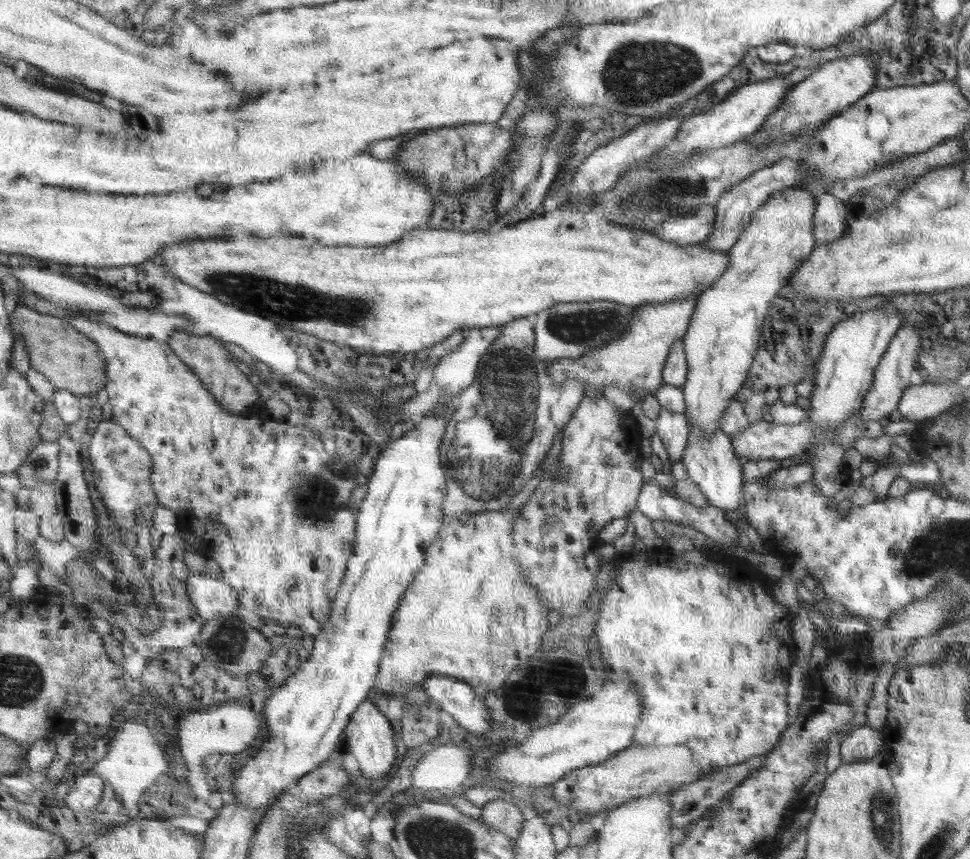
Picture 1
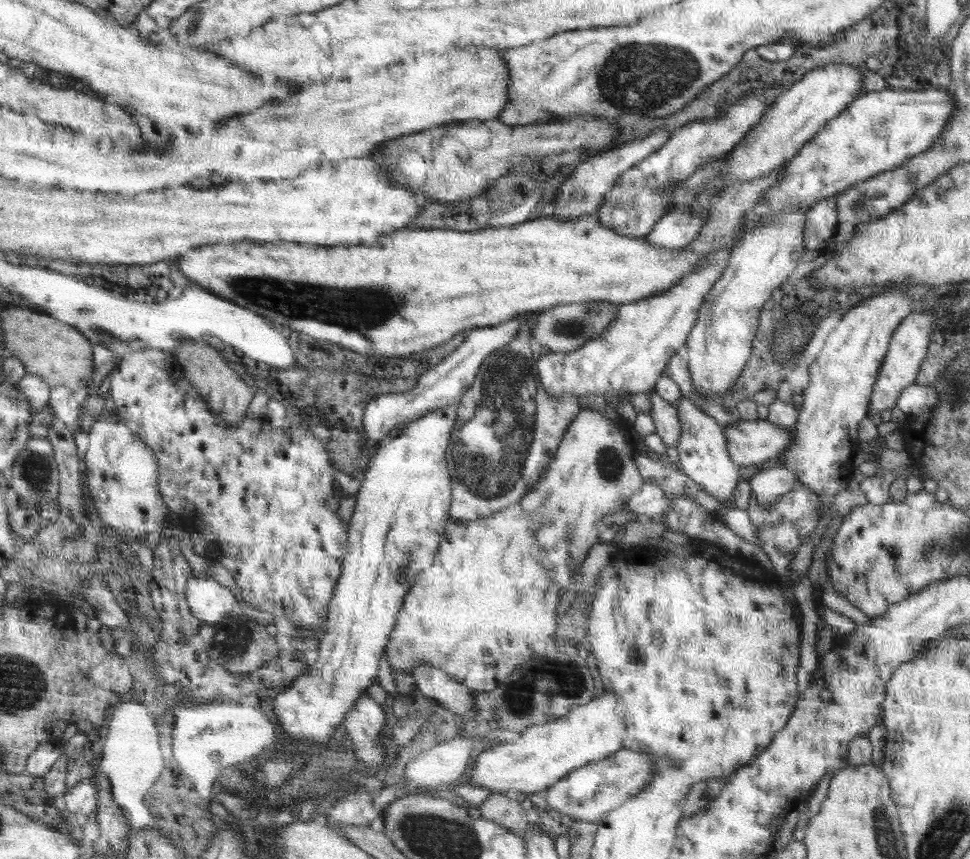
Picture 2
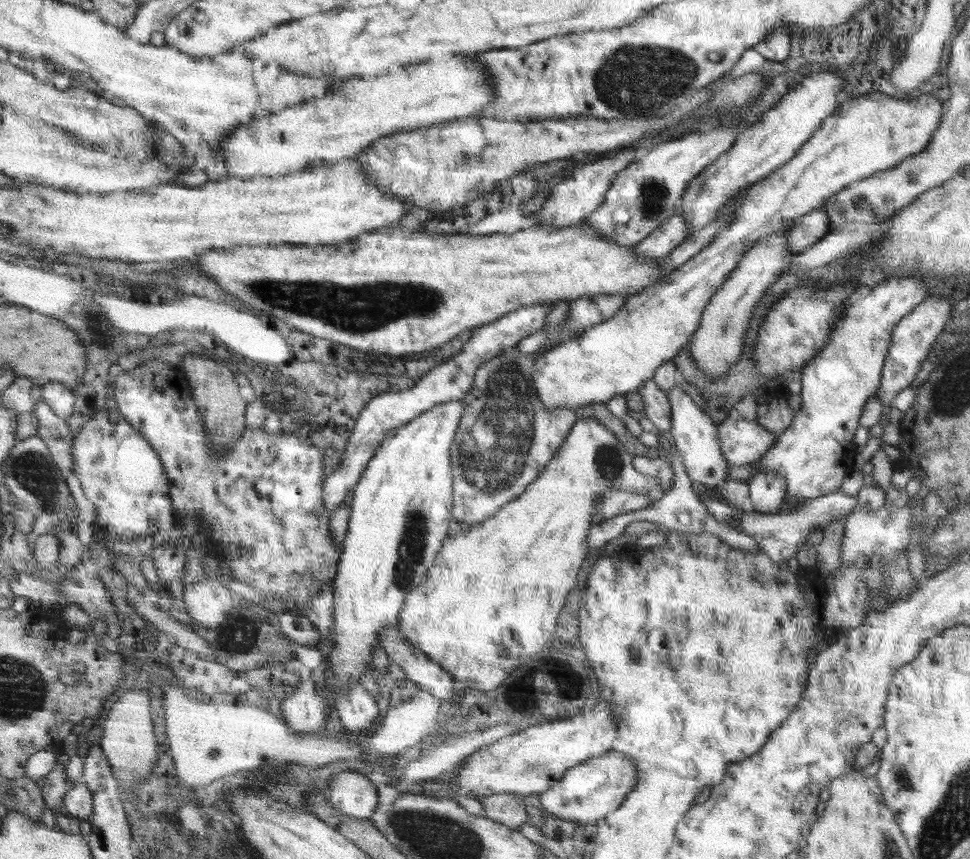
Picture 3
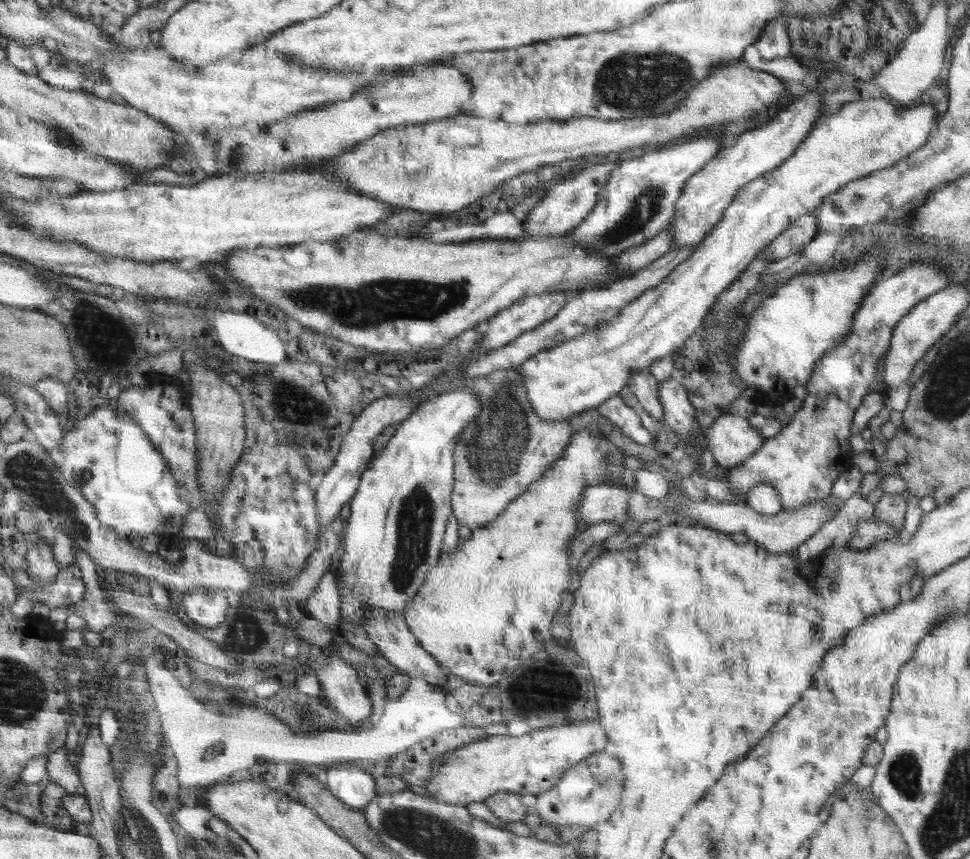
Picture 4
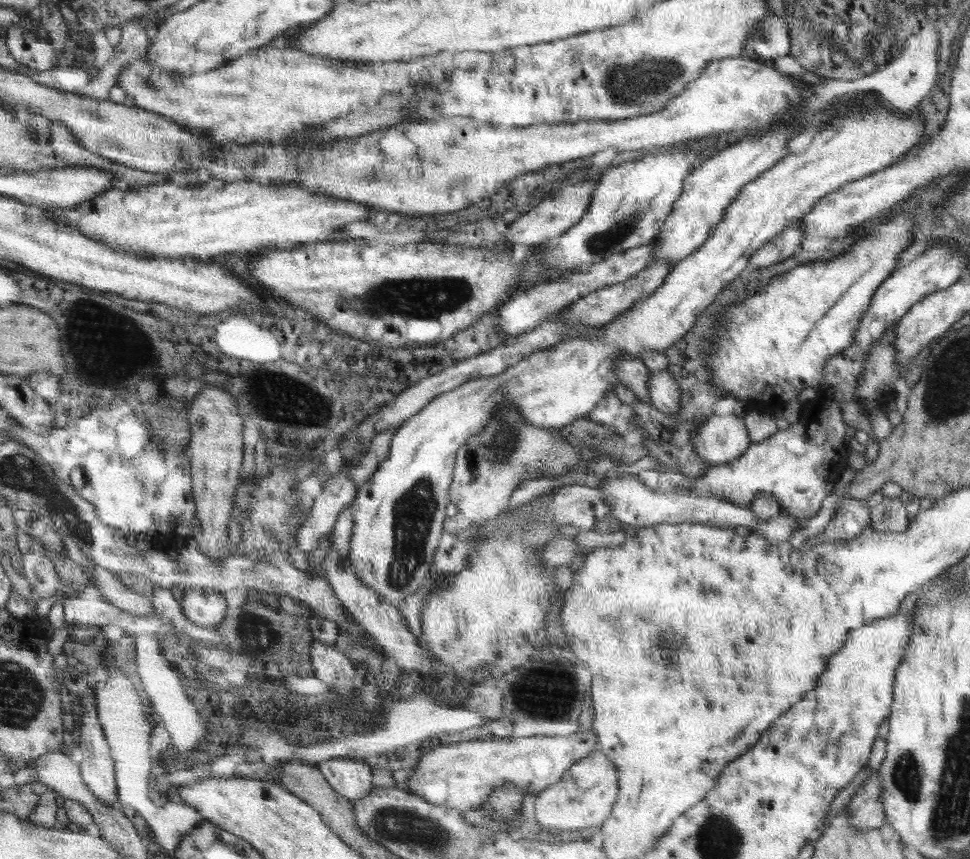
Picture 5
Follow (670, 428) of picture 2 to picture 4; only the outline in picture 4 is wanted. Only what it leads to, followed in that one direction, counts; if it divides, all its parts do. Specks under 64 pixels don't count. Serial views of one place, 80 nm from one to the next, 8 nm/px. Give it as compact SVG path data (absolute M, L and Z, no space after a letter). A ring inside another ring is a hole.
M644 369L643 371L636 371L635 375L631 376L630 381L628 389L638 399L638 408L646 410L658 422L664 421L659 380L656 380L656 377L651 375L648 369Z

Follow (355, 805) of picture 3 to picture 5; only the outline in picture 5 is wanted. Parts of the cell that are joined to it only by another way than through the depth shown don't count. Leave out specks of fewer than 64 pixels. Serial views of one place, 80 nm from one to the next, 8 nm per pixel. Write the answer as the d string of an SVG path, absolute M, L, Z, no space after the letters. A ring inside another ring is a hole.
M328 758L319 763L331 787L351 803L368 796L372 785L372 768L358 758Z

